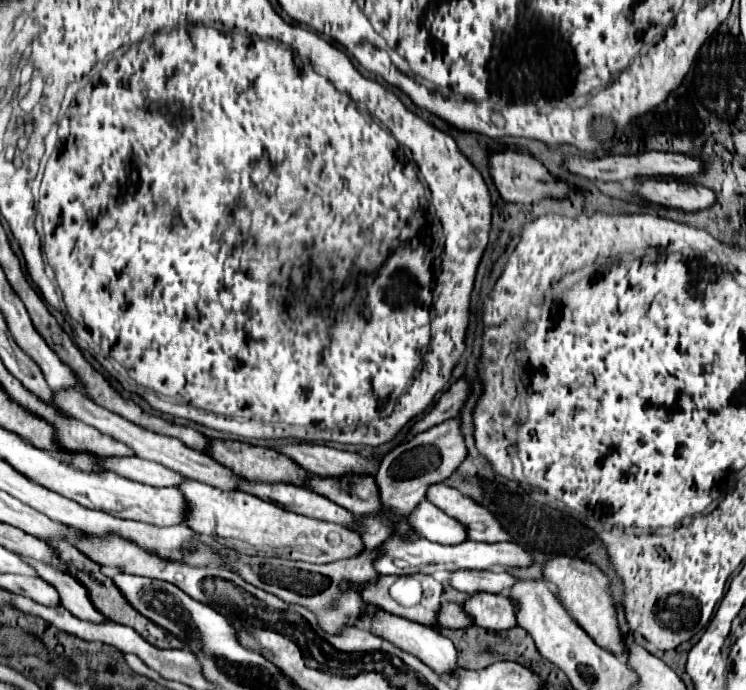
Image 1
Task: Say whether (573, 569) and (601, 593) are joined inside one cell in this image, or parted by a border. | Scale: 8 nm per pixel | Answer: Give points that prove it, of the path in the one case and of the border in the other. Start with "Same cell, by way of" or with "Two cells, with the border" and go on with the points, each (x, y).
Same cell, by way of (586, 579)

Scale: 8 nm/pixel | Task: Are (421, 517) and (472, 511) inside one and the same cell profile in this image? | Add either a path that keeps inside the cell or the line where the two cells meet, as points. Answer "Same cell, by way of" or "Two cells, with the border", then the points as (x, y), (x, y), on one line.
Two cells, with the border (425, 499), (439, 506), (444, 512), (448, 513), (448, 516), (452, 516), (452, 518), (456, 518), (456, 520), (465, 524), (468, 531), (468, 539)

